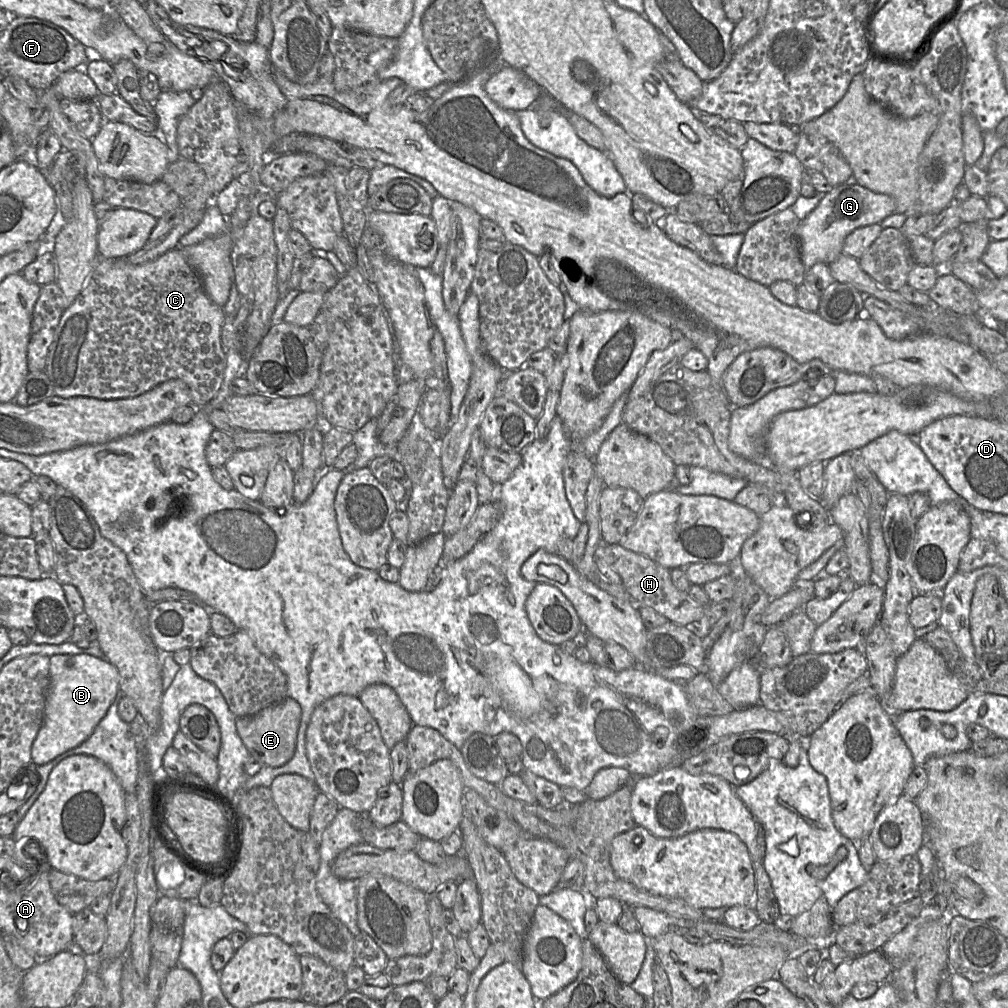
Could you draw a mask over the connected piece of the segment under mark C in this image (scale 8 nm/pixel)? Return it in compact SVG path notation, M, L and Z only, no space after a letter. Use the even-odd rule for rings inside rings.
M180 248L170 250L157 259L142 265L132 265L127 258L104 258L99 255L97 249L96 263L86 285L73 303L64 311L60 319L54 340L49 349L44 371L53 384L54 395L62 398L77 396L102 400L133 398L163 382L171 379L180 379L189 387L192 405L200 408L207 405L216 396L223 383L226 368L226 352L222 346L221 333L225 319L226 316L223 309L208 297L199 275L188 263Z

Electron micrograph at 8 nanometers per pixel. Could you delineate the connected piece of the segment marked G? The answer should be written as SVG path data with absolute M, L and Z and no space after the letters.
M841 184L833 187L818 206L803 220L798 229L802 263L808 271L814 264L830 264L842 253L845 238L854 230L871 224L881 223L895 213L893 197L873 192L859 184Z

